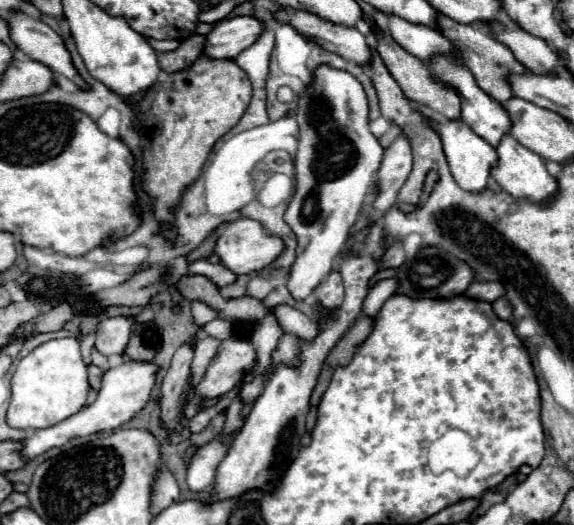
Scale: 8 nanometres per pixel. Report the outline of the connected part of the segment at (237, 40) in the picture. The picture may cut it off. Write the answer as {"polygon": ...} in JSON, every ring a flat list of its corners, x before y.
{"polygon":[[234,17,216,23,206,35,204,53,212,59,234,59,254,45,262,35,262,23,256,17]]}

